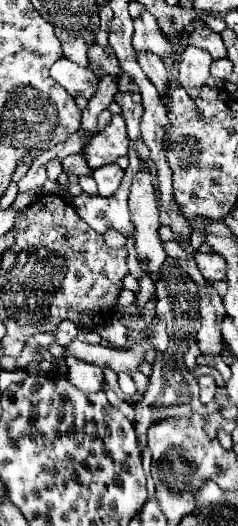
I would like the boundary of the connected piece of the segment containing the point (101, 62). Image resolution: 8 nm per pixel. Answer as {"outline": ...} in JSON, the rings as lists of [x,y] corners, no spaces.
{"outline":[[[98,43],[90,45],[88,63],[90,63],[90,69],[100,69],[102,75],[116,77],[120,73],[120,65],[118,65],[118,59],[116,59],[114,51],[110,51],[106,47],[100,47]]]}

